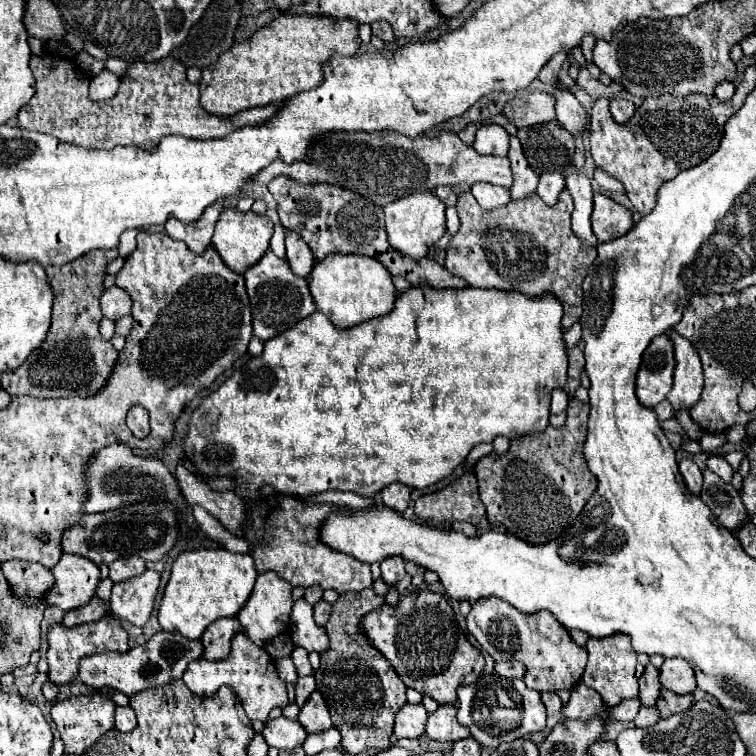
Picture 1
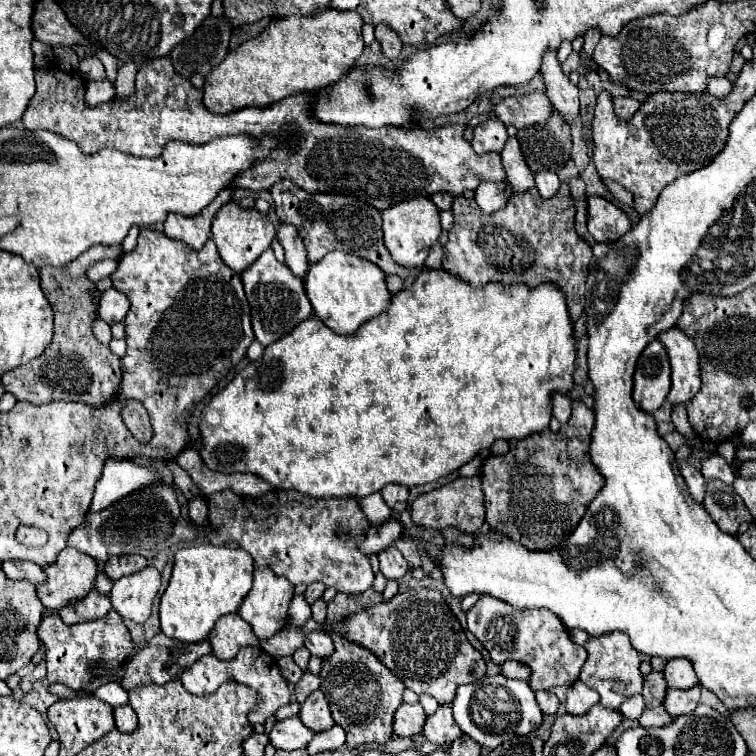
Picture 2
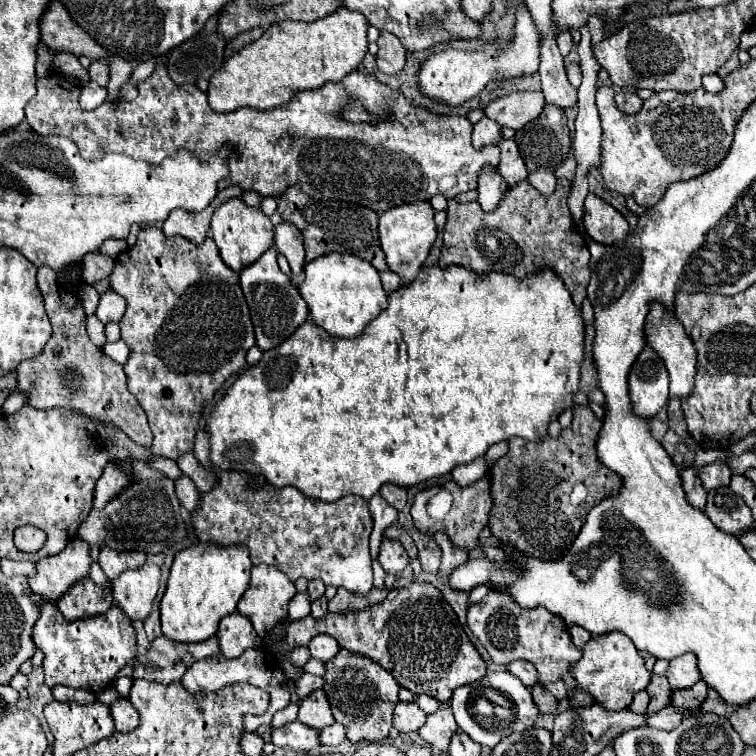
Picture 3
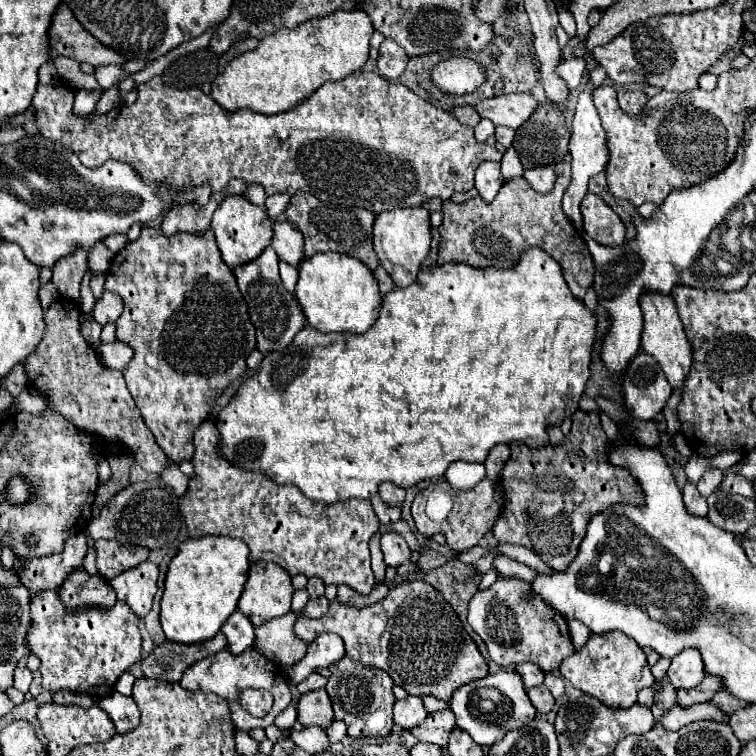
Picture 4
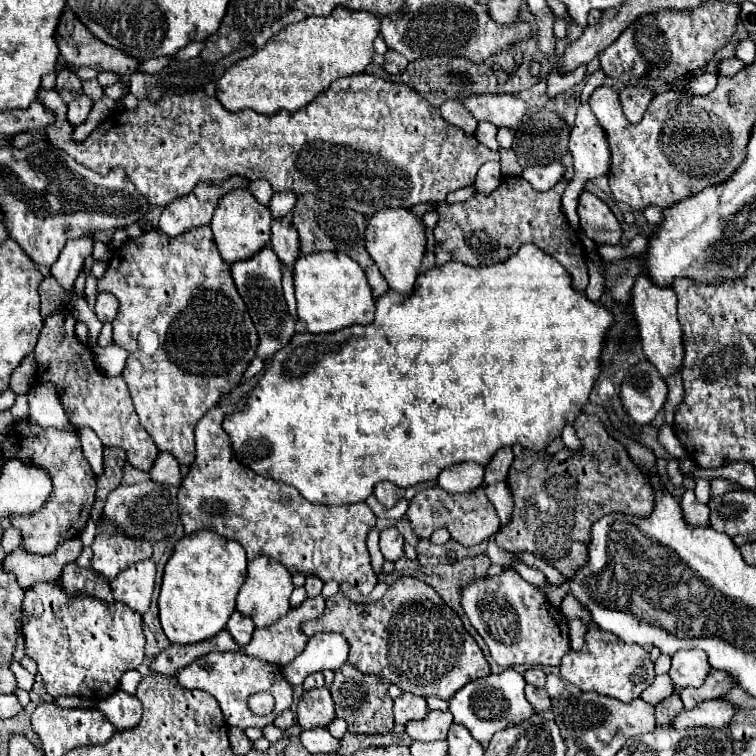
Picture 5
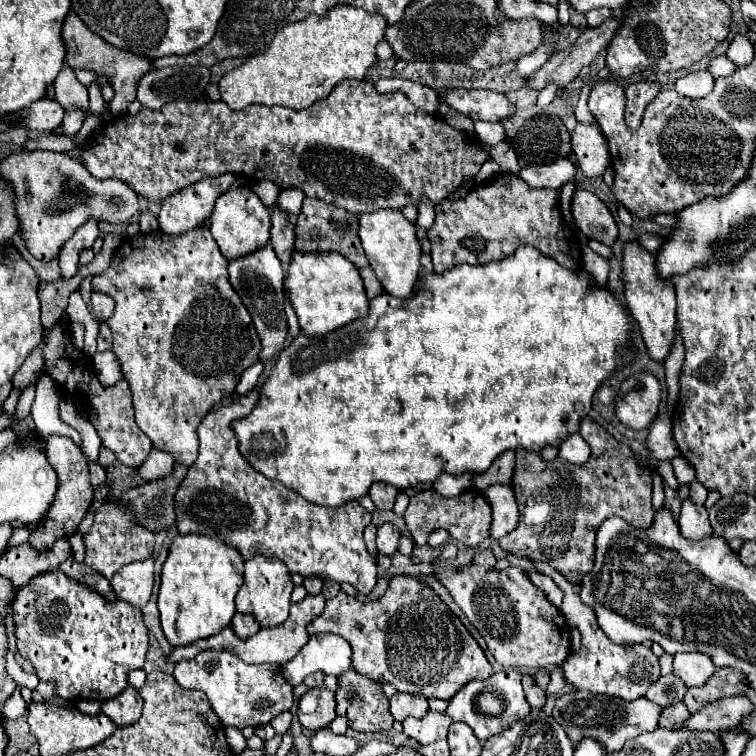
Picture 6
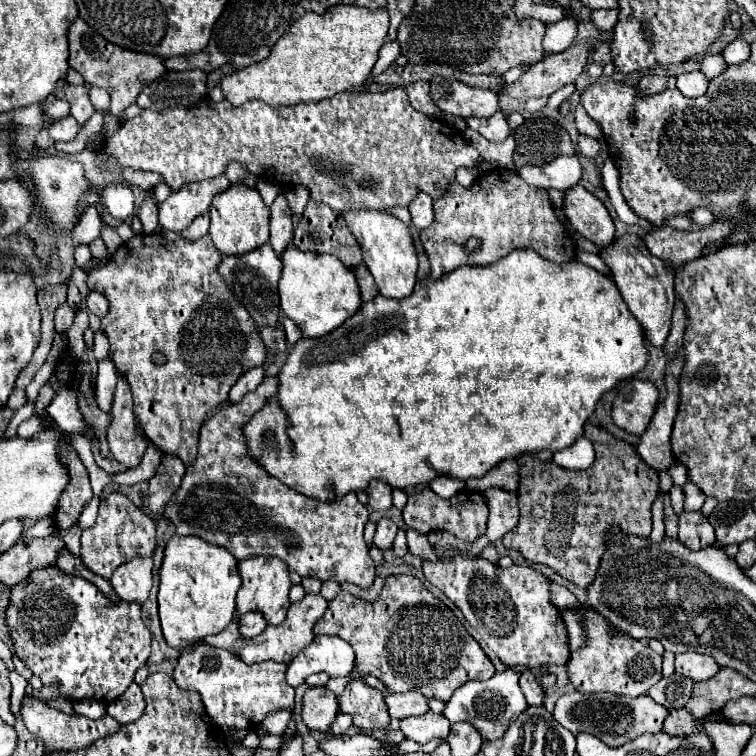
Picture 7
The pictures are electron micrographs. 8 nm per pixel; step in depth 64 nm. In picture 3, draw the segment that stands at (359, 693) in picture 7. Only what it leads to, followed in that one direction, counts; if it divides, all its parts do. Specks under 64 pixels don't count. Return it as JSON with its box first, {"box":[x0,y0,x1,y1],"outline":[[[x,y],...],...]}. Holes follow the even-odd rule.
{"box":[324,648,400,742],"outline":[[[340,648],[336,658],[328,660],[324,674],[324,692],[332,706],[334,720],[344,724],[350,742],[374,742],[384,740],[392,728],[392,712],[398,702],[400,684],[396,684],[394,676],[388,674],[380,664],[368,660],[364,656],[356,656],[346,648]]]}

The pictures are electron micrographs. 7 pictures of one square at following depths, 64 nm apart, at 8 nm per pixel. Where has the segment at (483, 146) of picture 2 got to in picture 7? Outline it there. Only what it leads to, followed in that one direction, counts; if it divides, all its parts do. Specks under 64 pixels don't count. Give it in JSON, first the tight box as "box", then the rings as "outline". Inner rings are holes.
{"box":[468,112,510,142],"outline":[[[500,112],[494,114],[492,118],[468,118],[468,126],[480,132],[490,142],[502,142],[510,134],[510,128]]]}

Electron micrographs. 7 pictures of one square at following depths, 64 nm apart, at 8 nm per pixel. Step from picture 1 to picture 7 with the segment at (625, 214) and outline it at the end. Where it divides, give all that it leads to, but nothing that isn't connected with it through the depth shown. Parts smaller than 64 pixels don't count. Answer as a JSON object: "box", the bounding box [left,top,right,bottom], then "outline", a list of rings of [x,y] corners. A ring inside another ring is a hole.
{"box":[564,184,616,248],"outline":[[[576,184],[574,188],[566,190],[564,212],[570,224],[594,244],[606,248],[614,240],[616,228],[606,206],[584,186]]]}

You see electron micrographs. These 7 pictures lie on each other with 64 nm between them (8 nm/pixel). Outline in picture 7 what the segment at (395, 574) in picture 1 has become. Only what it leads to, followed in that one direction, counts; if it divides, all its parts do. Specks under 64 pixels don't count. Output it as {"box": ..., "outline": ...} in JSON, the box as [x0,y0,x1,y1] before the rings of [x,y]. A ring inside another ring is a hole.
{"box":[374,518,398,550],"outline":[[[382,518],[382,520],[378,522],[376,534],[374,534],[374,546],[378,546],[380,550],[390,550],[392,544],[394,544],[396,532],[398,532],[398,526],[396,526],[392,520]]]}

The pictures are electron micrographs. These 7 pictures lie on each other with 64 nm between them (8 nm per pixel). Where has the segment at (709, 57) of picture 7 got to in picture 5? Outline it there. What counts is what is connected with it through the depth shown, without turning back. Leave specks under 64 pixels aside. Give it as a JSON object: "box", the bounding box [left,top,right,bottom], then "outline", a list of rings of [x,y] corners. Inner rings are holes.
{"box":[718,58,746,76],"outline":[[[730,58],[730,60],[724,60],[720,62],[720,70],[718,74],[720,76],[734,76],[738,70],[742,70],[746,64],[740,60],[740,58]]]}

